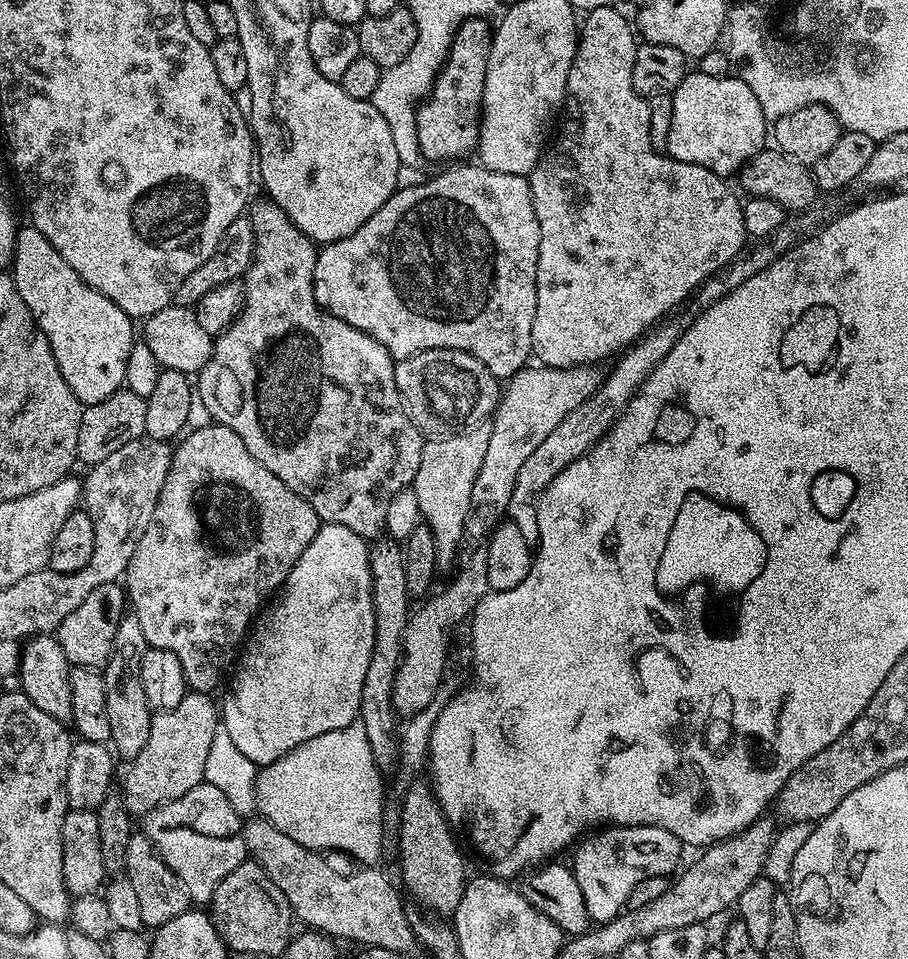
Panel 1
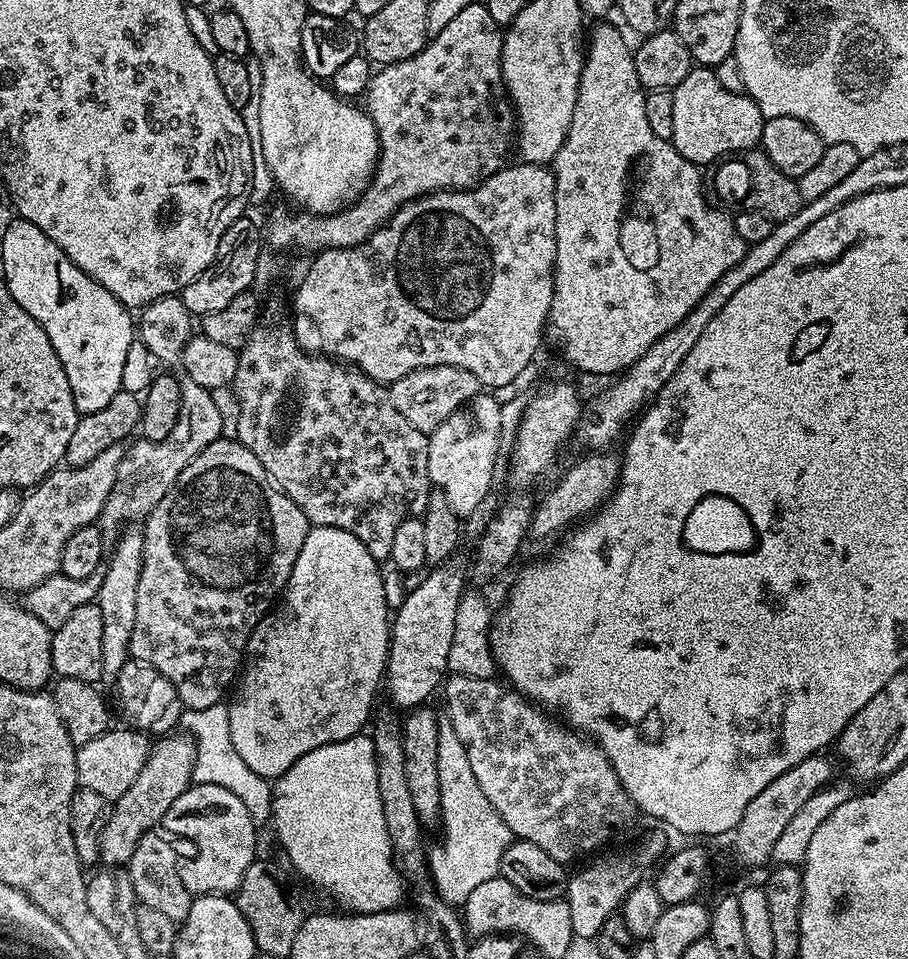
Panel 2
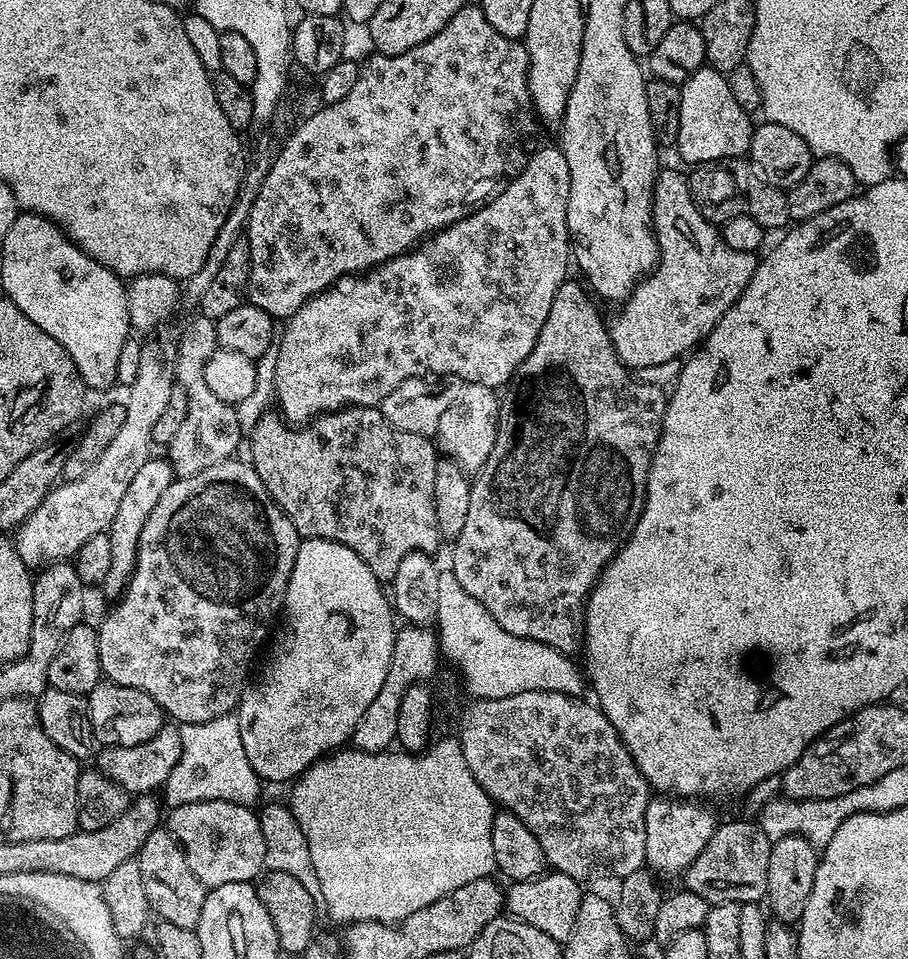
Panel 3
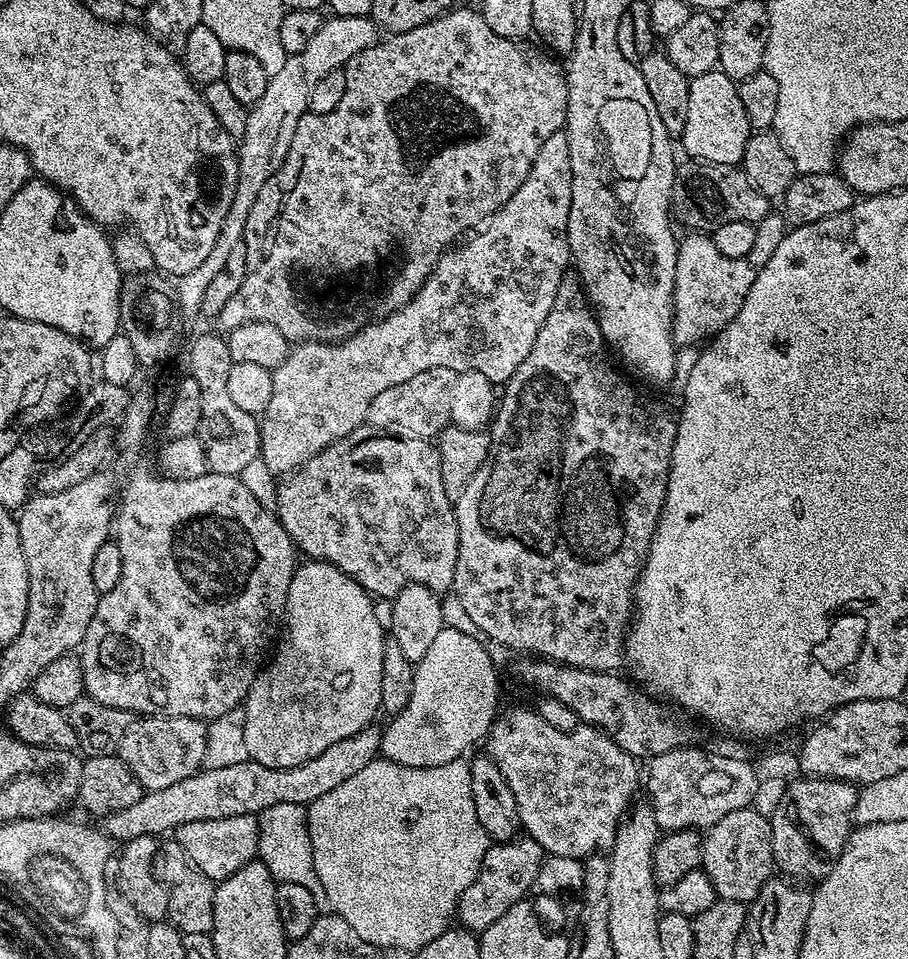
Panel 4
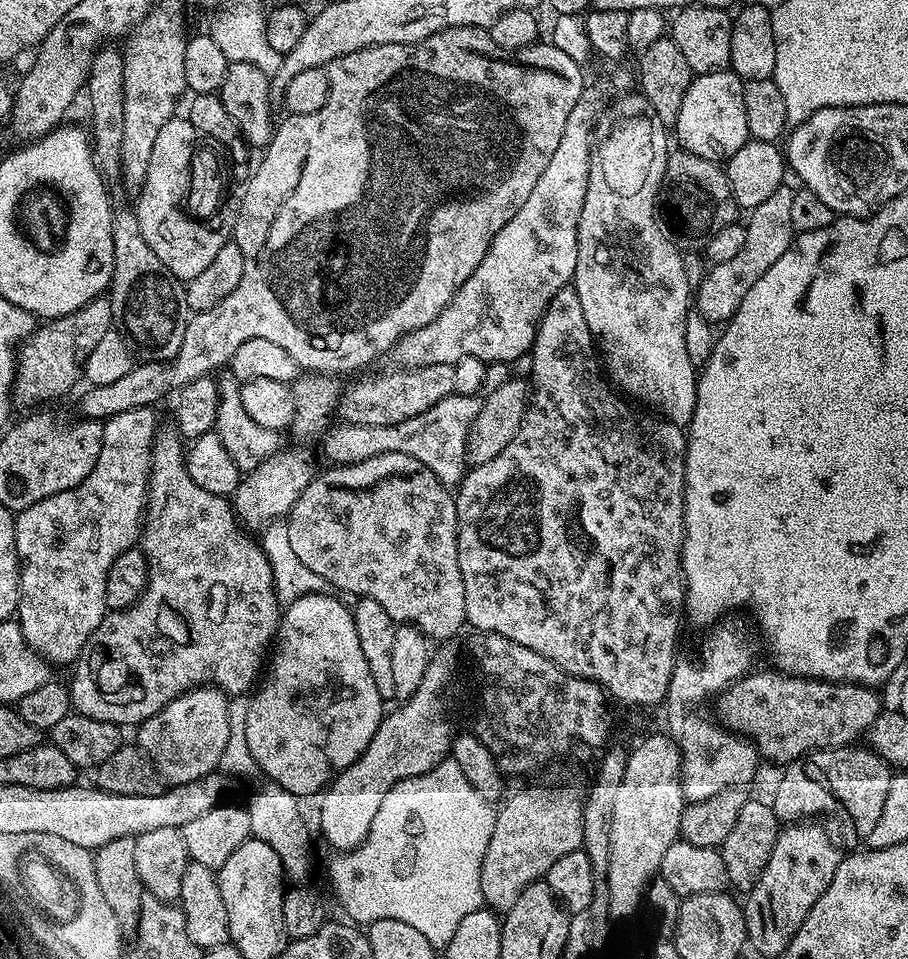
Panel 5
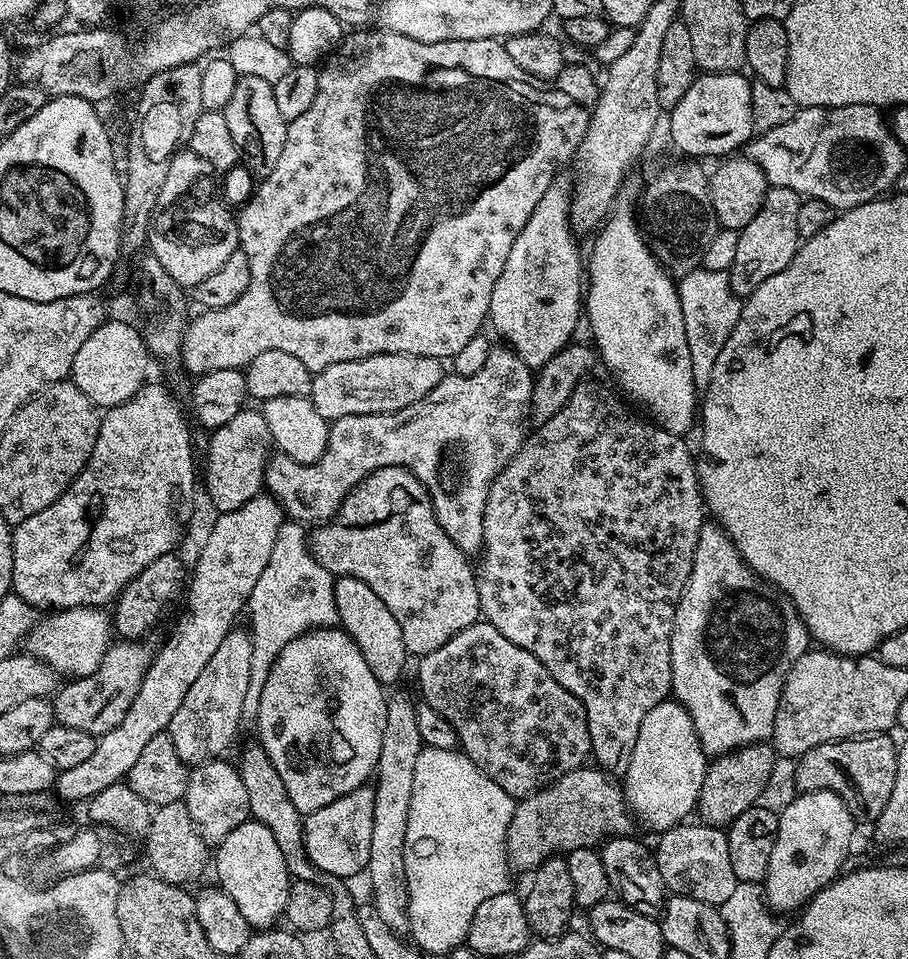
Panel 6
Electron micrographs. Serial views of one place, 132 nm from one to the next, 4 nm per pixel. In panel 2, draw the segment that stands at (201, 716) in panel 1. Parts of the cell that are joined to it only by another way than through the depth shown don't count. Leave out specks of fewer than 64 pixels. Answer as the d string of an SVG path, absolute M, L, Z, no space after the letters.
M188 734L176 735L161 735L153 743L146 766L138 770L138 778L134 778L130 790L126 790L126 794L122 794L122 798L112 804L112 812L108 815L108 821L100 835L101 865L127 866L134 854L134 846L163 821L166 810L174 806L178 794L182 794L193 783L192 775L196 765L195 739Z

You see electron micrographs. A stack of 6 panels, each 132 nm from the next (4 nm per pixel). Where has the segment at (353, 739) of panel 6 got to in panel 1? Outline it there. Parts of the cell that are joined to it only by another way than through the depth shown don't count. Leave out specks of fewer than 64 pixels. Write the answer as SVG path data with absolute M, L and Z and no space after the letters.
M321 523L318 534L314 534L314 542L302 550L302 558L294 562L284 581L279 593L280 605L269 607L253 623L231 673L232 689L224 700L224 708L222 704L222 723L234 745L254 765L274 762L290 754L294 746L318 738L318 734L330 734L330 730L342 730L342 726L357 723L362 681L366 678L370 654L374 650L374 606L368 550L369 545L354 534L354 530Z

